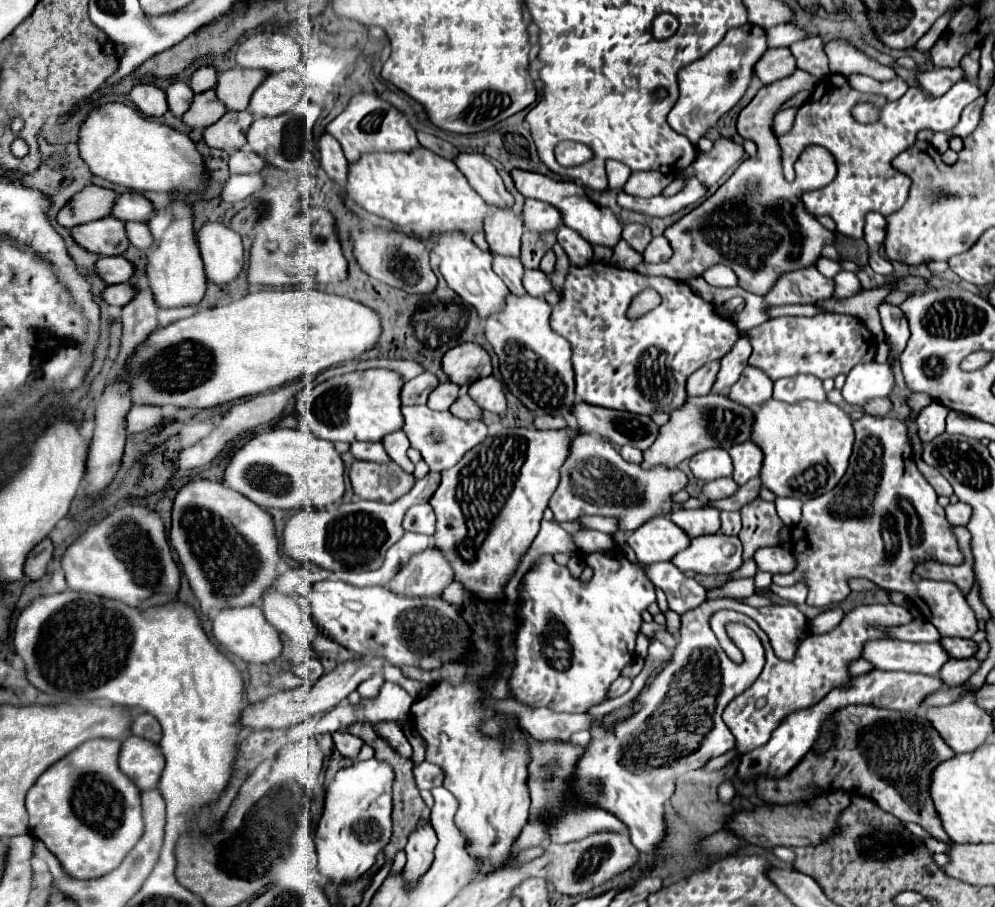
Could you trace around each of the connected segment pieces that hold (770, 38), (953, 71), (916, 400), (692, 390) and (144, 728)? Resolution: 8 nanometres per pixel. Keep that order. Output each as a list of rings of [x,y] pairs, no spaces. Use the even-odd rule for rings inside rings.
[[[777,24],[771,30],[767,30],[767,44],[769,48],[779,48],[779,46],[791,46],[797,40],[803,40],[805,32],[799,30],[793,24]]]
[[[935,68],[931,72],[919,72],[919,86],[931,96],[943,96],[955,82],[963,80],[961,68]]]
[[[911,392],[911,394],[905,398],[905,402],[907,402],[907,406],[909,406],[913,412],[919,412],[925,404],[931,402],[931,398],[929,398],[927,394],[923,394],[923,392]]]
[[[719,360],[707,362],[705,366],[701,366],[697,372],[693,372],[687,378],[687,394],[689,396],[701,396],[701,394],[709,394],[711,386],[717,378],[719,372]]]
[[[139,714],[131,726],[131,732],[153,744],[159,744],[159,740],[161,740],[161,726],[151,714]]]

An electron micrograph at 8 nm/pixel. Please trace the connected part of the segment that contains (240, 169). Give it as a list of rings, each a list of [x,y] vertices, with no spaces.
[[[237,150],[231,154],[229,160],[231,174],[245,174],[245,172],[261,172],[265,168],[265,160],[251,150]]]

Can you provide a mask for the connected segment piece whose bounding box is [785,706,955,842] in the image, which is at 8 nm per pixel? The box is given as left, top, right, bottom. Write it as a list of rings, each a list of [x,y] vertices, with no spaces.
[[[845,706],[833,714],[833,722],[835,734],[829,750],[821,754],[809,750],[807,756],[785,776],[785,782],[797,782],[797,790],[785,790],[785,804],[793,804],[797,800],[811,800],[811,790],[815,788],[847,790],[873,800],[877,806],[881,806],[885,812],[893,814],[899,820],[923,826],[935,840],[949,842],[949,836],[941,830],[941,822],[937,822],[935,806],[929,796],[929,774],[933,772],[933,766],[937,766],[937,762],[951,758],[955,752],[941,740],[941,736],[937,734],[937,730],[933,730],[927,718],[917,712],[897,712],[873,706]]]

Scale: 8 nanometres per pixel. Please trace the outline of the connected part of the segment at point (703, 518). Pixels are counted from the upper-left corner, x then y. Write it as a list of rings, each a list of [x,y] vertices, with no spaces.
[[[699,508],[699,510],[675,510],[671,520],[687,532],[687,536],[695,538],[701,534],[715,534],[721,528],[719,510],[717,508]]]

